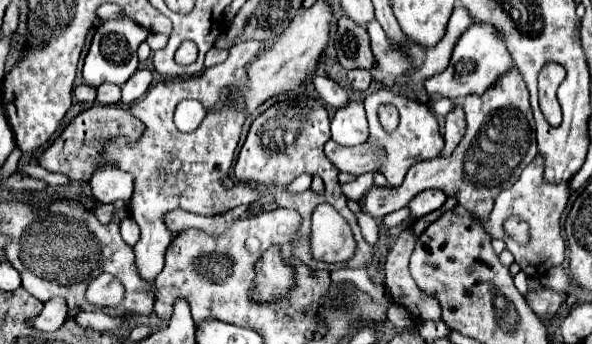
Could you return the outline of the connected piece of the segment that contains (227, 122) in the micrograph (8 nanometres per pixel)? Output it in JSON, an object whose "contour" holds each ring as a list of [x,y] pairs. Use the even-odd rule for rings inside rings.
{"contour":[[[245,41],[241,45],[231,47],[227,61],[205,69],[197,77],[159,81],[143,99],[129,105],[129,113],[145,125],[145,133],[141,133],[137,141],[129,141],[127,137],[115,137],[103,145],[103,161],[99,169],[117,169],[133,175],[135,191],[129,201],[129,215],[141,229],[141,239],[133,247],[133,251],[139,275],[143,279],[153,281],[163,269],[163,255],[173,239],[163,219],[165,213],[173,209],[185,209],[195,215],[219,215],[233,207],[249,205],[259,199],[257,187],[247,183],[225,187],[223,181],[229,177],[241,127],[245,121],[245,113],[237,109],[237,101],[245,91],[247,65],[255,61],[265,47],[265,41]],[[225,89],[229,91],[227,99],[223,101],[223,105],[217,107]],[[183,99],[197,99],[207,109],[207,117],[193,133],[181,133],[173,123],[175,107]]]}

